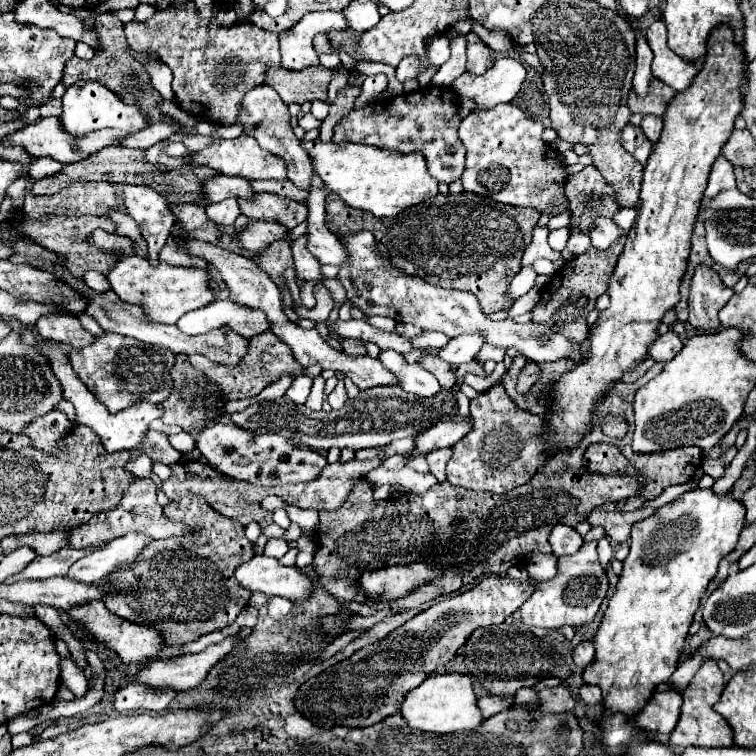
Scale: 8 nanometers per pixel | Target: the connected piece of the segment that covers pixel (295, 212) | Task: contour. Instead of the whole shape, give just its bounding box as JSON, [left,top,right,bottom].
[238,193,306,229]

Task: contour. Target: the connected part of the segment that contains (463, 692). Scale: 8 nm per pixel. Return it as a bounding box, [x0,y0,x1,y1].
[400,673,484,735]

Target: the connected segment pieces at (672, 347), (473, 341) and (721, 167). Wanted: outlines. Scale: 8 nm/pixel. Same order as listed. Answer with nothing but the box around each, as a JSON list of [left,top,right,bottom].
[[648,331,682,363],[436,335,484,365],[704,155,736,197]]

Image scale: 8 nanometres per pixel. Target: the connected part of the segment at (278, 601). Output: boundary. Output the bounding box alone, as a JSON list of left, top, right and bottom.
[268,597,292,619]

